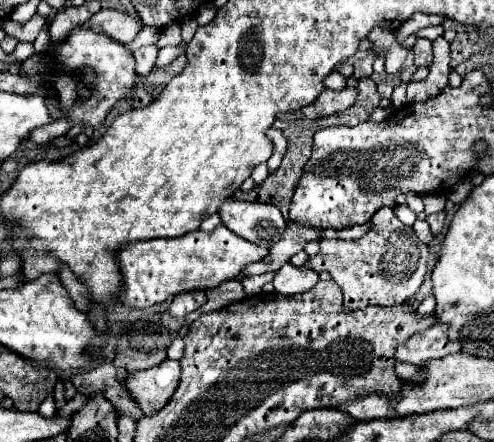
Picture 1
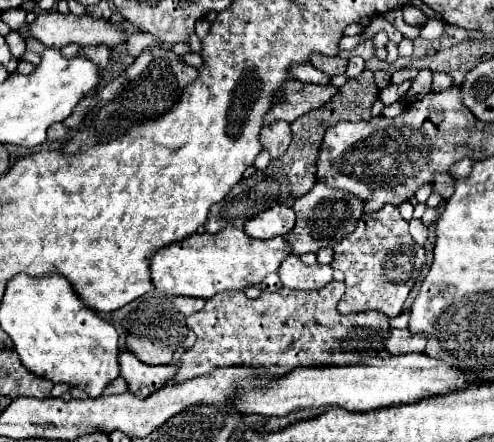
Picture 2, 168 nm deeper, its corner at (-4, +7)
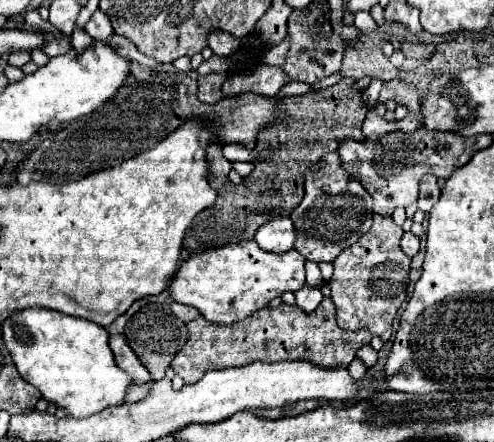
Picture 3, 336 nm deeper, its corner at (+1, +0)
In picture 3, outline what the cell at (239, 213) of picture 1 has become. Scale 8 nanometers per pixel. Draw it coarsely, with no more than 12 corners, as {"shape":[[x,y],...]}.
{"shape":[[279,216],[255,232],[253,240],[269,252],[293,248],[291,218]]}

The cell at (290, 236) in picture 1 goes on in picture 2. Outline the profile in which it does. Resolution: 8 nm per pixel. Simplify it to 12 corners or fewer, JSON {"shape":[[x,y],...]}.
{"shape":[[320,179],[294,201],[292,255],[350,235],[364,201]]}

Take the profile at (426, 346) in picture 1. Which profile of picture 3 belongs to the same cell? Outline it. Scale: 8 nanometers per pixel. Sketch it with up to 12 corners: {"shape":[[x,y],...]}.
{"shape":[[371,344],[363,346],[357,356],[371,368],[379,354]]}

